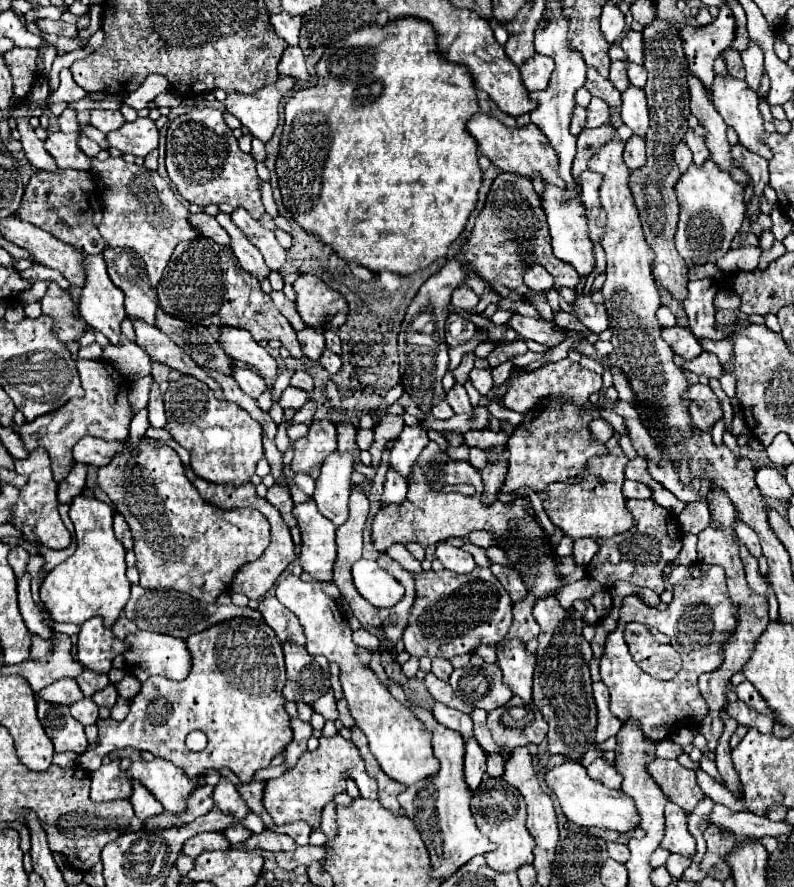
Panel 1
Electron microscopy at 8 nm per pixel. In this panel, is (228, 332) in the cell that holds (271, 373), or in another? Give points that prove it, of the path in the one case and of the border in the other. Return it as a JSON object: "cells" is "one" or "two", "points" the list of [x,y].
{"cells":"one","points":[[253,350]]}

